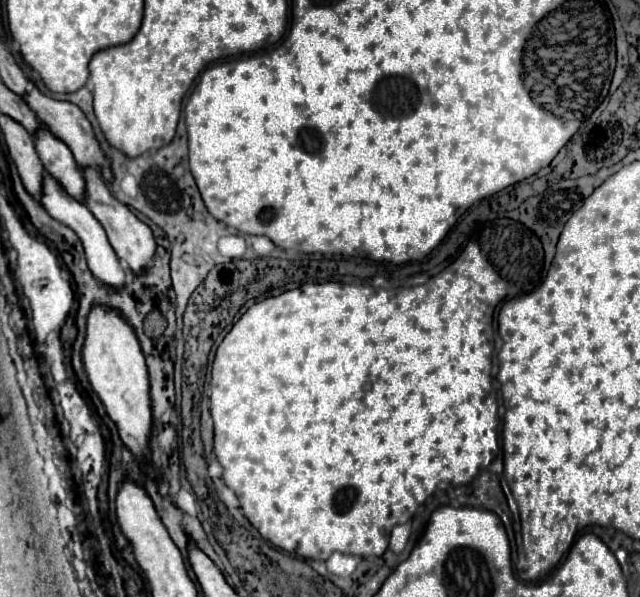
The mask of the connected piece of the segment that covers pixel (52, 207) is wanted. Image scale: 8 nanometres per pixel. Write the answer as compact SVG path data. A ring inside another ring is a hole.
M47 171L43 173L41 197L39 197L39 199L41 199L39 203L47 209L47 213L49 213L53 219L57 219L57 221L69 225L69 227L81 237L83 247L85 247L85 255L87 255L87 263L89 263L89 267L91 267L91 273L93 273L97 279L101 279L103 283L109 283L109 285L113 285L113 287L121 287L123 283L127 283L127 271L123 269L123 265L119 263L119 259L117 259L113 247L109 245L109 239L107 239L107 235L105 235L101 223L91 215L91 211L87 209L85 203L81 203L81 201L77 201L75 197L71 197L71 195L65 191L65 187L63 187L53 175L49 175Z

